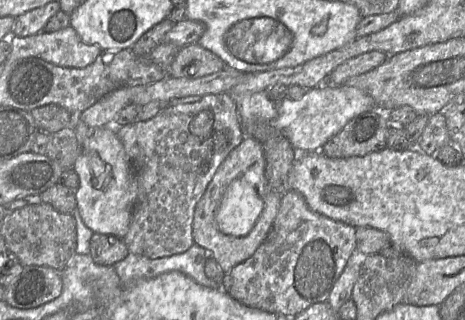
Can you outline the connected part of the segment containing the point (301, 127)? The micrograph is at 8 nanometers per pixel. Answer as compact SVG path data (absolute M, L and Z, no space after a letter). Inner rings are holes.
M320 85L307 90L300 99L286 97L279 102L275 121L275 125L298 152L320 152L323 145L339 133L351 119L377 107L371 96L354 87Z

